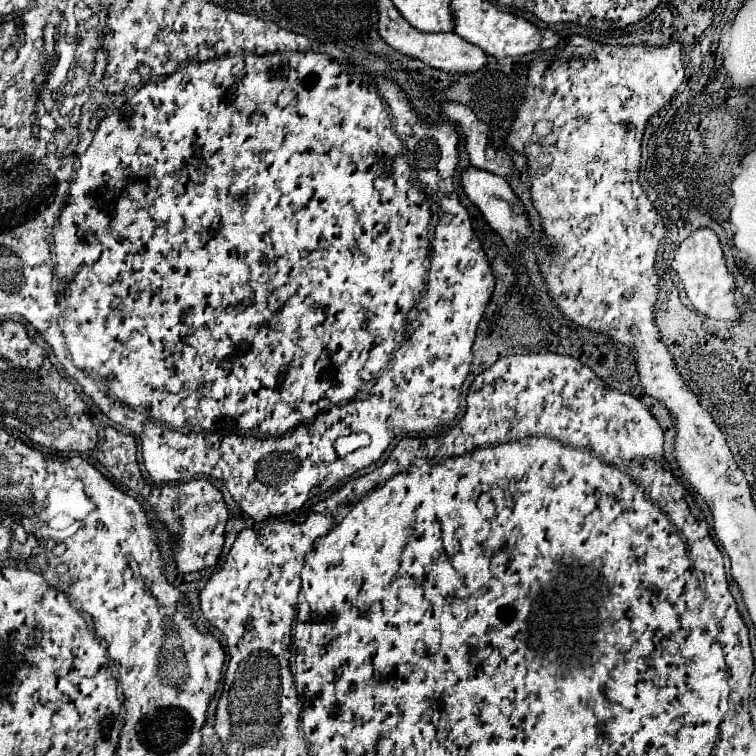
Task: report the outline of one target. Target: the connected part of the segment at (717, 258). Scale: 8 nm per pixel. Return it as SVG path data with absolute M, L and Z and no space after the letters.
M700 227L700 229L692 231L676 249L676 259L672 261L672 267L678 273L680 281L684 283L684 291L696 311L700 311L702 315L712 317L712 319L734 321L740 317L740 311L734 303L734 289L736 289L734 277L726 269L720 239L712 229Z

